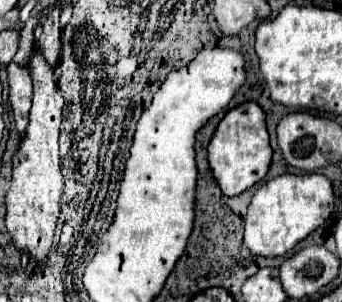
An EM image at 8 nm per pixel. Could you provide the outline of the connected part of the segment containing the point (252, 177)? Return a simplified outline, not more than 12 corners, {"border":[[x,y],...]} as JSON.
{"border":[[241,103],[219,121],[207,161],[235,197],[271,165],[263,109]]}

